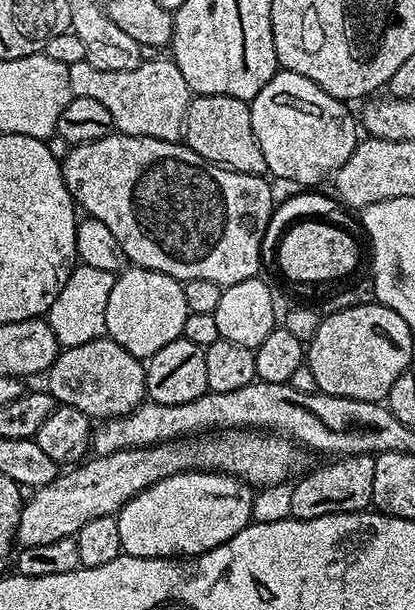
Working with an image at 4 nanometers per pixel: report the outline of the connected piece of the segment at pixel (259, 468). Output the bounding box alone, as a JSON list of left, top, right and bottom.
[16,430,309,547]

